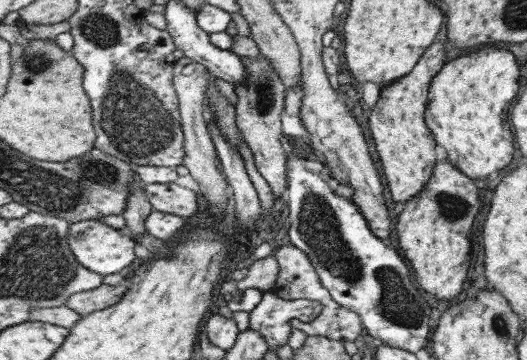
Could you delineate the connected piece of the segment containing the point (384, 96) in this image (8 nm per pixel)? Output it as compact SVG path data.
M433 42L413 68L401 78L380 89L377 102L370 108L368 125L377 158L387 180L387 188L393 202L406 202L414 197L429 180L437 162L435 141L425 126L424 113L431 78L446 63L443 42Z

